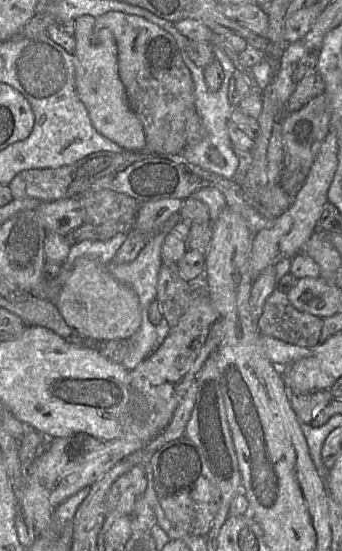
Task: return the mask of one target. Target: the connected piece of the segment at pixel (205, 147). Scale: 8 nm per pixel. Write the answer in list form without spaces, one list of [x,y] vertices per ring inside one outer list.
[[[217,45],[211,46],[212,52],[216,59],[219,61],[224,79],[220,89],[216,92],[211,92],[206,85],[204,69],[196,65],[189,57],[186,51],[181,51],[183,61],[189,68],[194,84],[194,95],[195,95],[195,109],[201,117],[204,136],[202,140],[194,146],[185,147],[181,155],[190,163],[201,167],[202,169],[208,170],[212,173],[222,176],[227,180],[232,179],[238,166],[239,159],[234,153],[233,144],[231,142],[227,123],[231,118],[233,106],[229,101],[229,86],[230,79],[234,74],[236,68],[230,58],[225,52]]]

